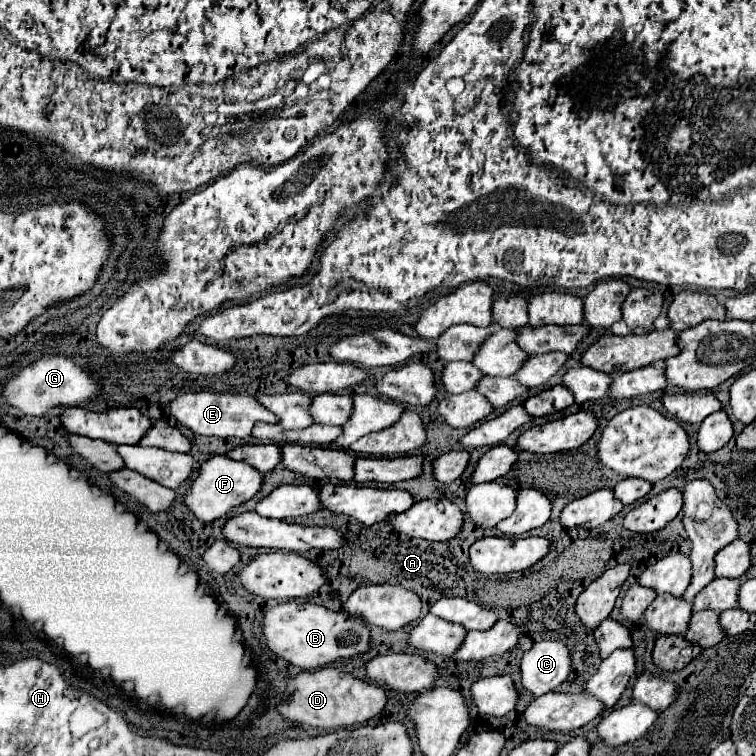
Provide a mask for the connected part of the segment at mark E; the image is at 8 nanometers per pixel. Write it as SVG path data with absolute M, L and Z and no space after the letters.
M188 392L178 396L170 404L172 416L194 434L218 436L218 438L250 438L256 422L278 424L278 416L266 410L256 398L240 394L212 394L212 392Z

